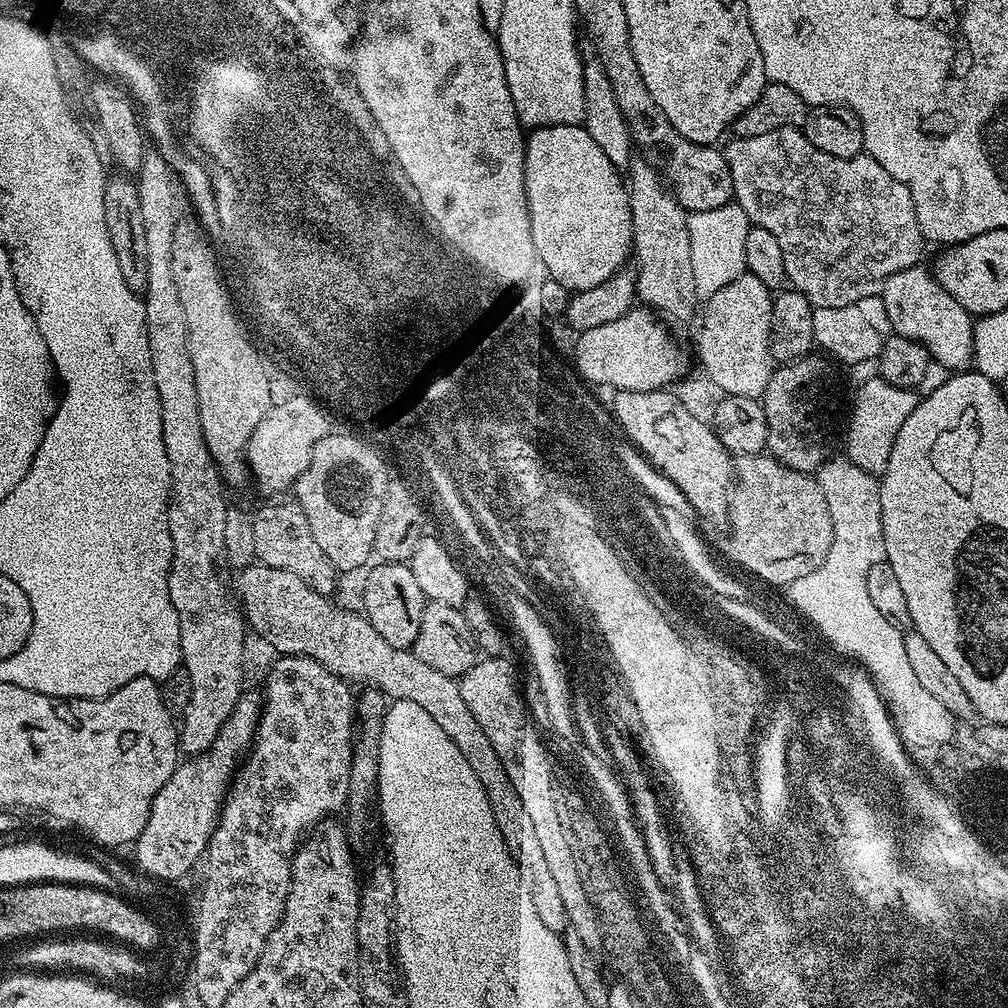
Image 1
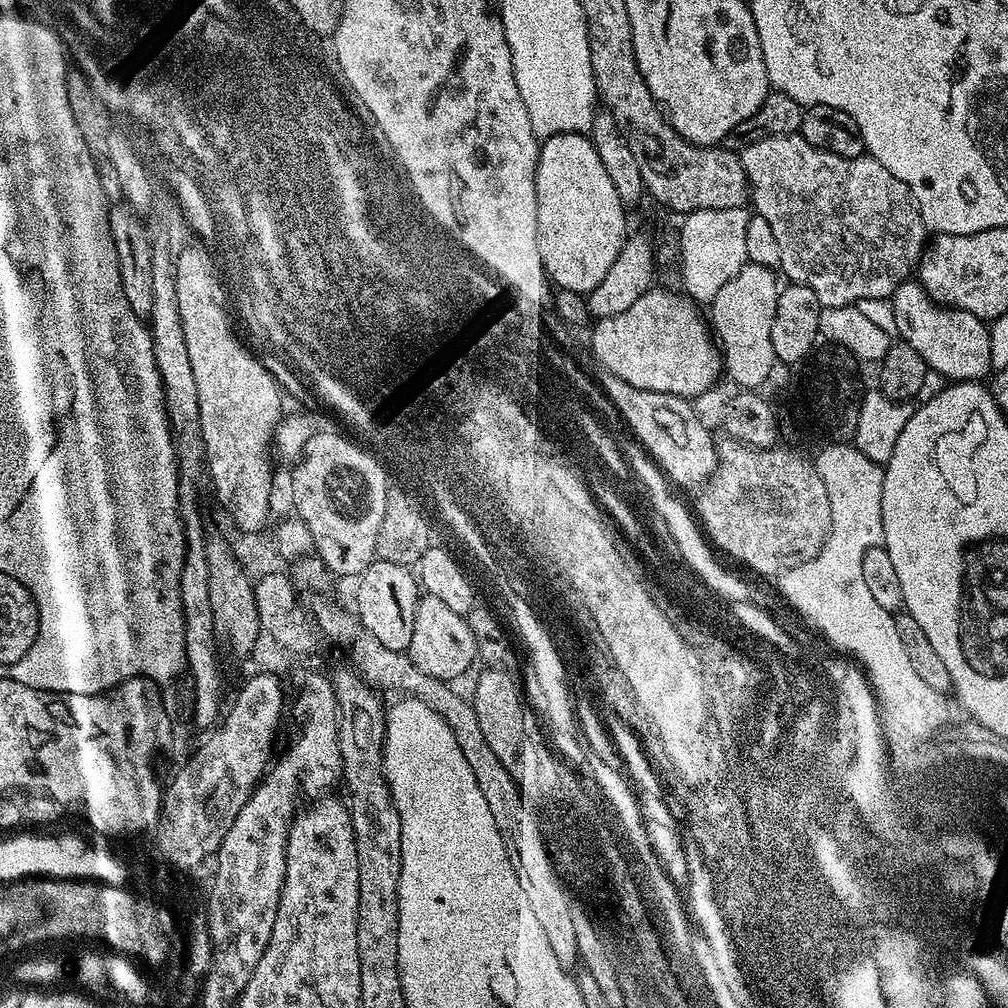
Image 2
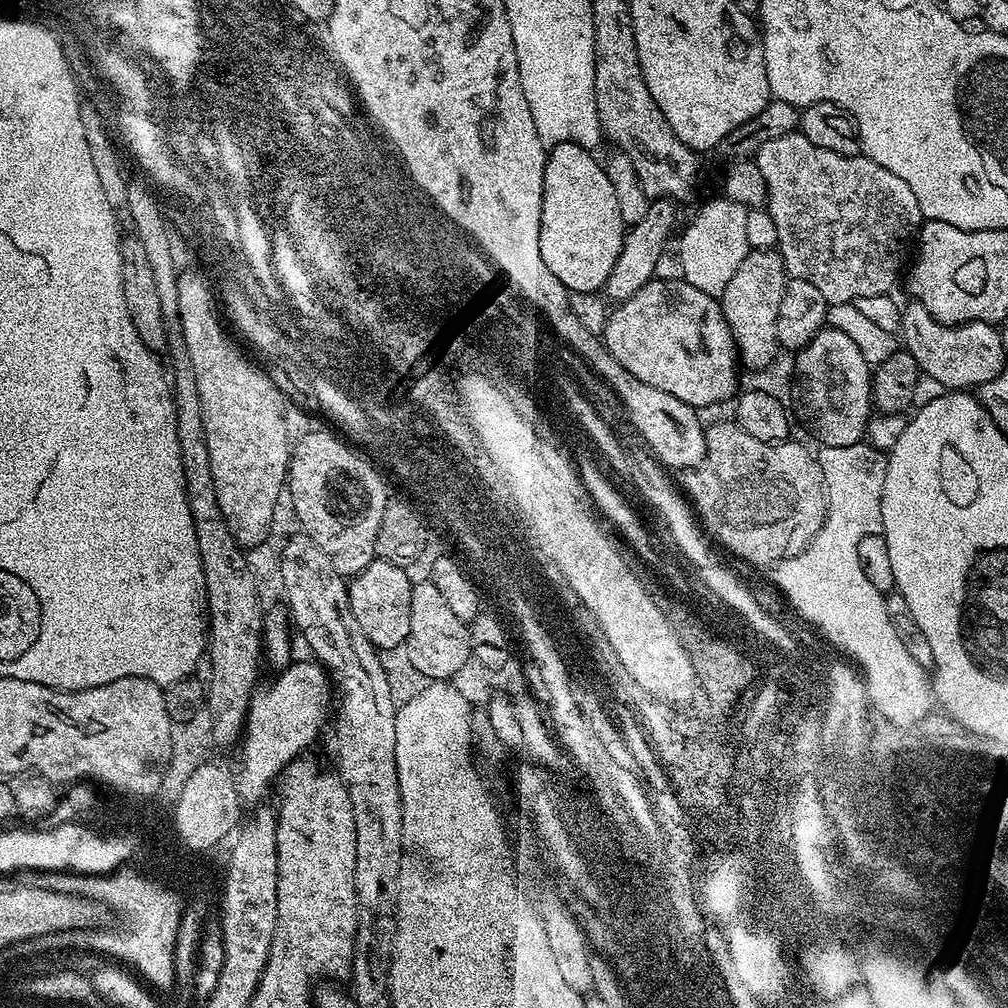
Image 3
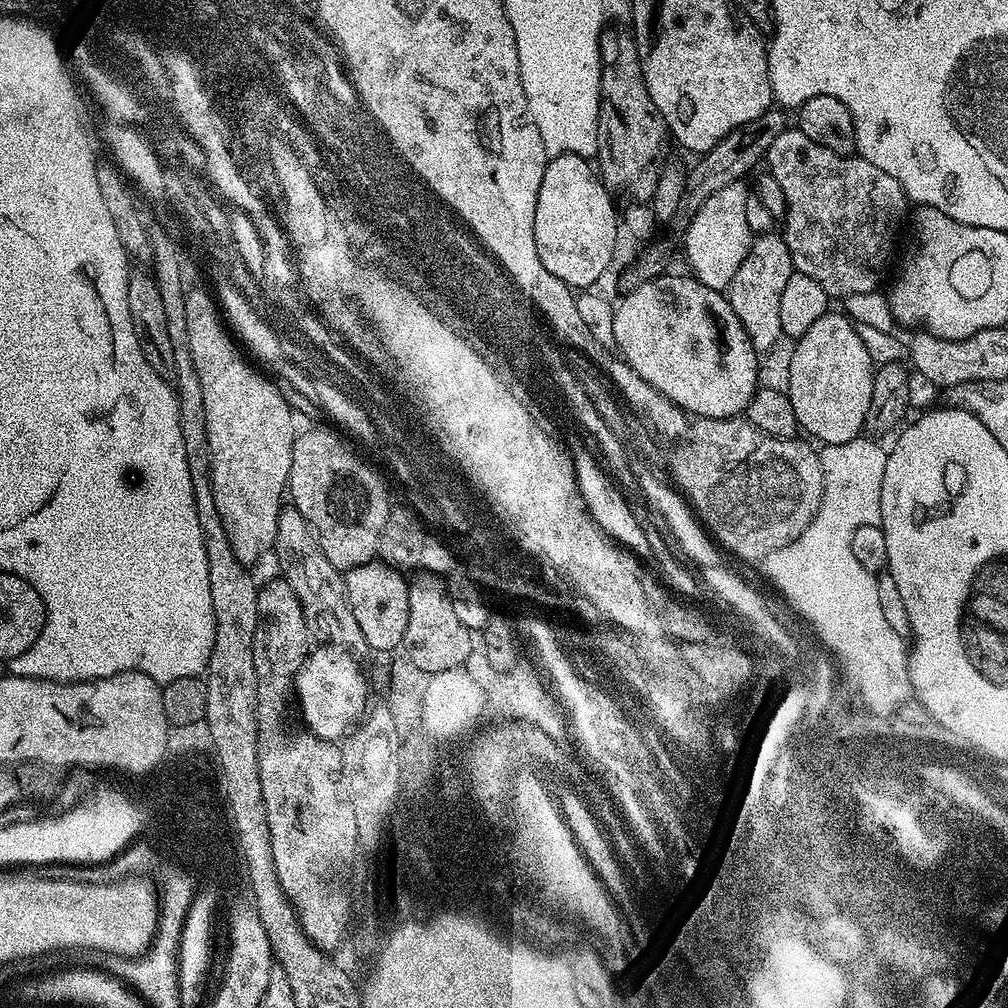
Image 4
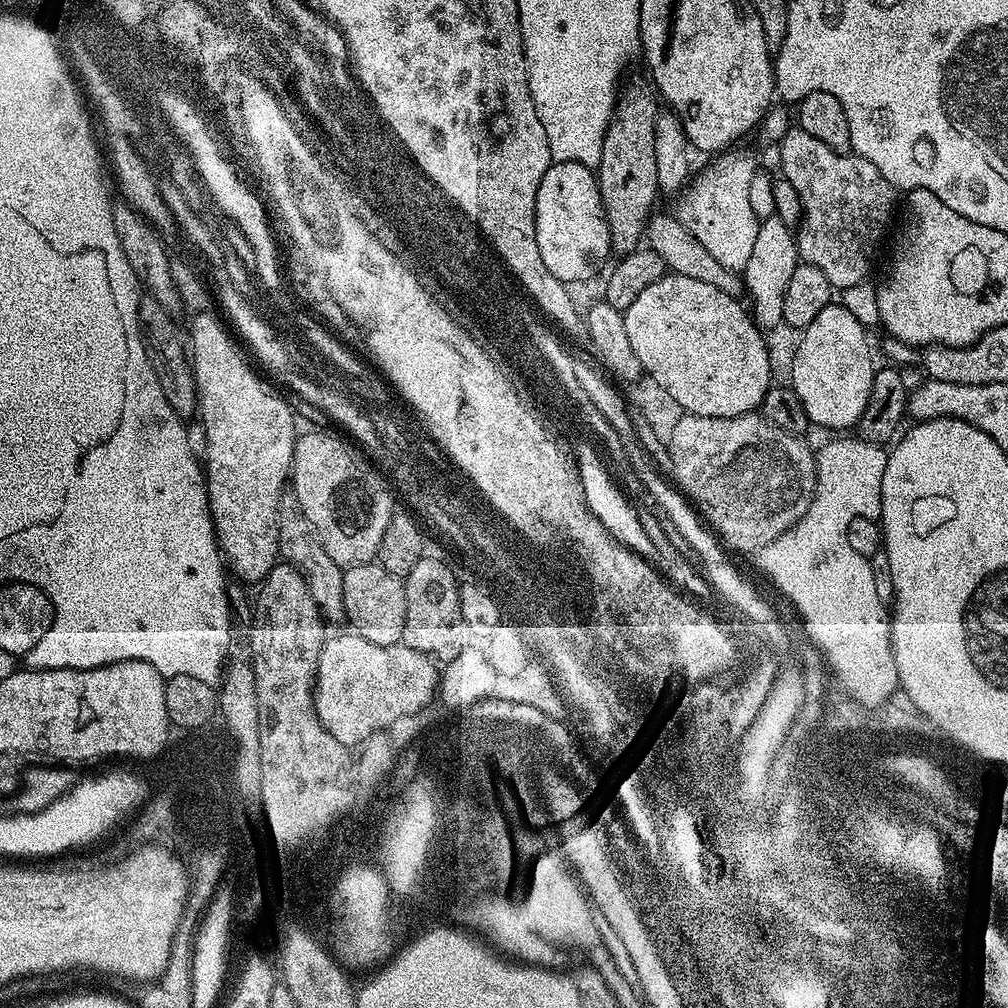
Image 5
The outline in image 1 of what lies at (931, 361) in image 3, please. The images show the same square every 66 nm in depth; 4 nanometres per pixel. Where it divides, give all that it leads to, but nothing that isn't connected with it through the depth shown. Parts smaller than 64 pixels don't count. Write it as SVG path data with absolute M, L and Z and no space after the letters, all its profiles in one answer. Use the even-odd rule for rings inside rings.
M924 266L898 270L884 283L882 293L887 317L893 333L902 338L910 338L922 346L926 346L929 356L937 365L949 368L955 374L973 367L972 355L976 352L976 332L972 329L974 317L946 294L935 275Z

